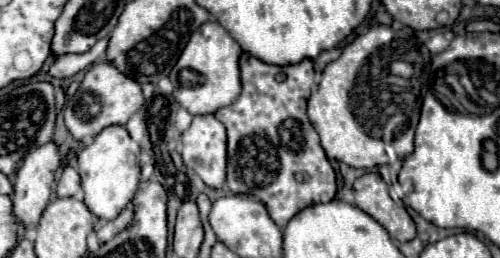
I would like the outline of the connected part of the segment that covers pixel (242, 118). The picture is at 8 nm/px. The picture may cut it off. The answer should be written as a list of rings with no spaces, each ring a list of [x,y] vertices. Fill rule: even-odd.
[[[252,54],[240,56],[240,76],[242,76],[242,94],[230,106],[220,108],[214,116],[226,126],[228,132],[228,188],[234,194],[246,194],[260,200],[270,218],[280,230],[286,222],[300,212],[302,208],[318,202],[330,202],[336,194],[336,174],[330,166],[316,130],[312,128],[306,116],[306,100],[314,84],[314,62],[302,60],[294,66],[272,66]]]

